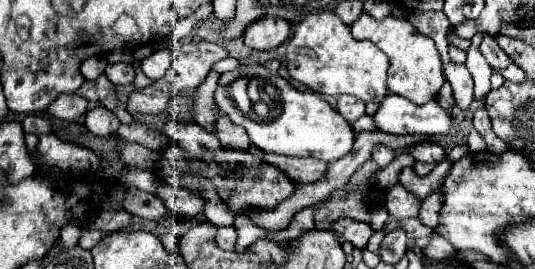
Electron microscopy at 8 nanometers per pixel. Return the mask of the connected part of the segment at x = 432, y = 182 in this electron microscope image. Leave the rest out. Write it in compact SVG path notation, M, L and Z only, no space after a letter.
M441 161L441 163L439 163L429 175L425 175L425 177L419 177L419 175L413 171L413 167L403 167L401 173L399 173L399 183L401 183L407 191L411 191L411 193L415 193L417 197L425 199L429 193L433 193L433 191L437 191L437 189L441 187L443 177L445 177L447 171L449 171L449 163L447 163L447 161Z

